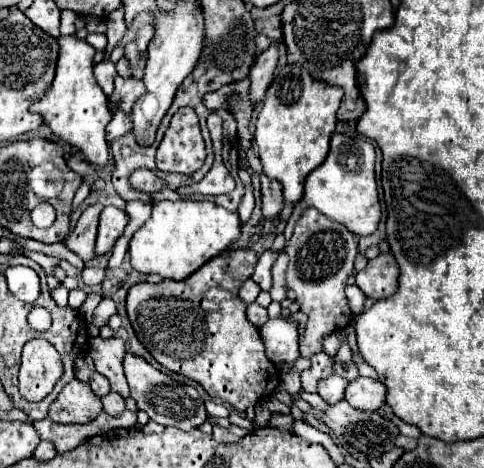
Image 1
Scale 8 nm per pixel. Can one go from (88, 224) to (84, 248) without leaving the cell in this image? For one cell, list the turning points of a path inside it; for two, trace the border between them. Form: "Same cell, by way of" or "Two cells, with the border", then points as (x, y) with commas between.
Same cell, by way of (89, 235)

